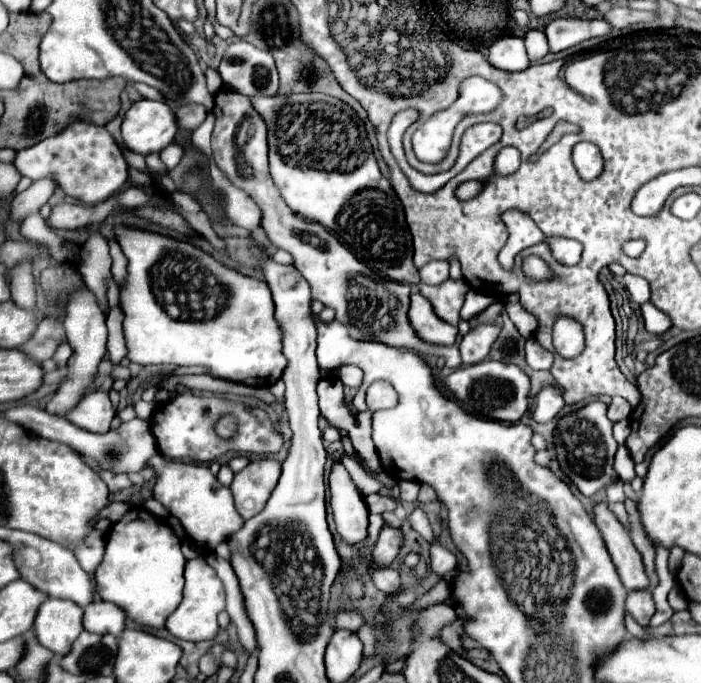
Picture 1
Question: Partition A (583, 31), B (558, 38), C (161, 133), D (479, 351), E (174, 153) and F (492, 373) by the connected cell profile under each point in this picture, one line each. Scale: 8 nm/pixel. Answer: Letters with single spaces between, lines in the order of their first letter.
A B
C
D
E
F

